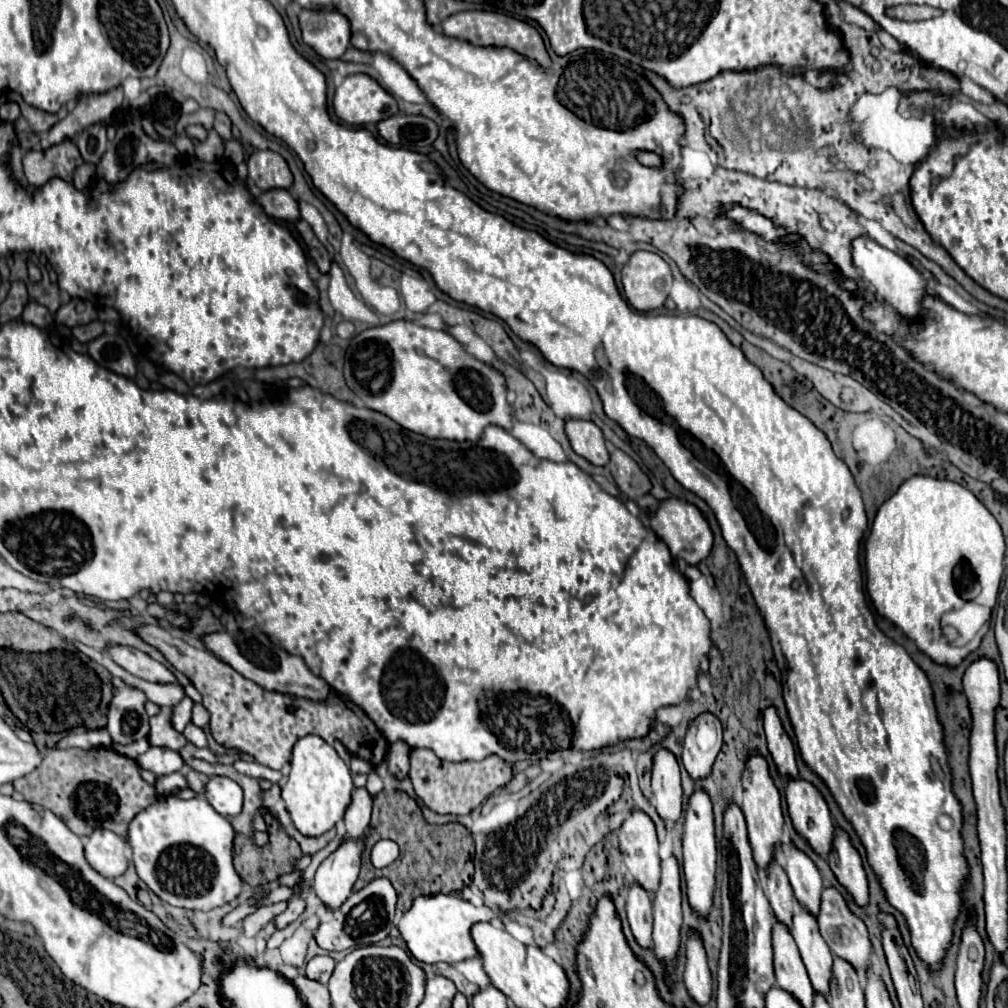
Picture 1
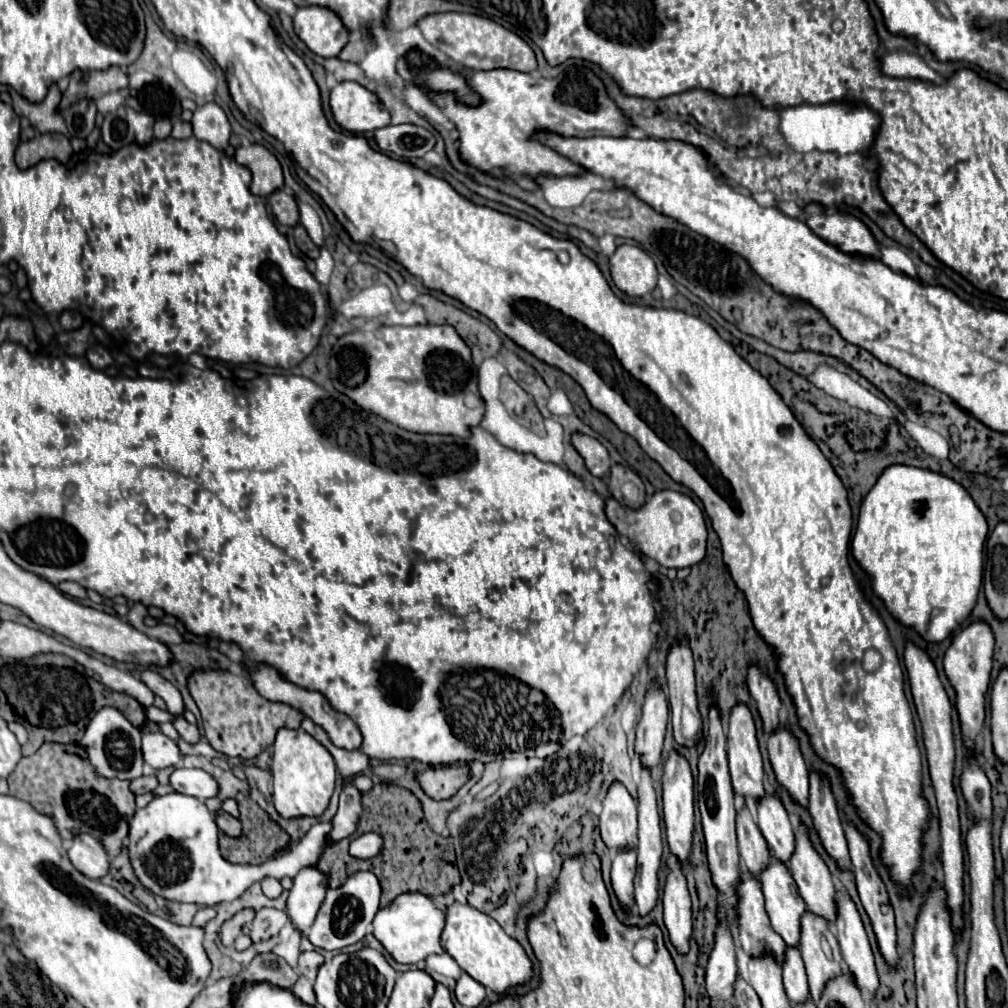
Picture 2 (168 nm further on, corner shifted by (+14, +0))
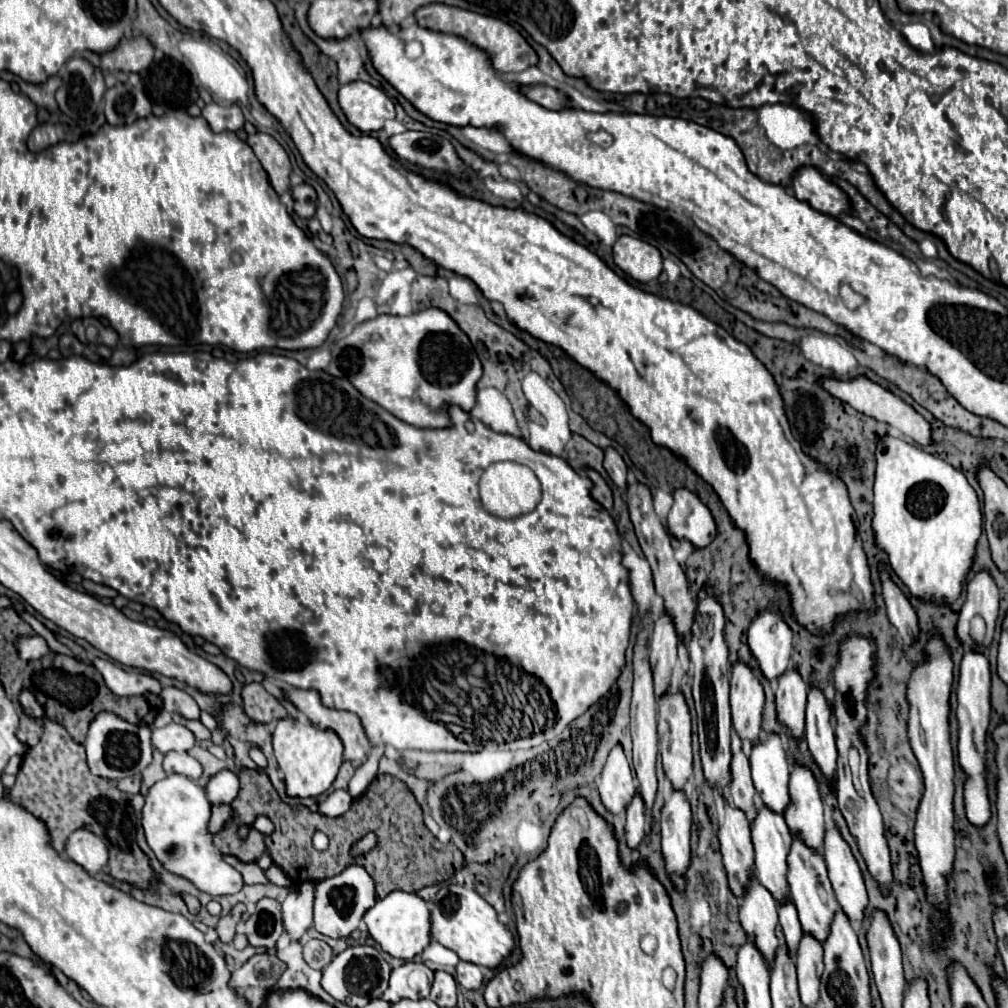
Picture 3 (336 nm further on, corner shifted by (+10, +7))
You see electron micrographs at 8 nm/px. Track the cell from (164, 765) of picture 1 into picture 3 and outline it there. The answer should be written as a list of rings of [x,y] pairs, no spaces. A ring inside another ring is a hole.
[[[169,723],[161,729],[153,727],[151,729],[151,741],[153,741],[153,747],[161,753],[169,753],[169,751],[185,753],[195,745],[193,733],[187,727],[177,725],[177,723]]]

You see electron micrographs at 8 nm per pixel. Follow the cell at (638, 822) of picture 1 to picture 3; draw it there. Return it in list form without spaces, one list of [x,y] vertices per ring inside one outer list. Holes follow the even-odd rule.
[[[617,745],[605,763],[605,769],[599,777],[599,795],[605,809],[613,815],[623,813],[629,807],[629,801],[635,793],[635,779],[631,775],[629,763],[623,755],[621,745]]]

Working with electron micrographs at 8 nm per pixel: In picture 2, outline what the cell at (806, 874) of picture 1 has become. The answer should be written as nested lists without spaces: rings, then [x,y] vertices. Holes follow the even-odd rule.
[[[765,794],[757,798],[757,812],[759,828],[769,848],[773,848],[773,856],[777,856],[777,860],[789,862],[789,856],[793,854],[795,848],[795,836],[781,798],[777,794]]]

